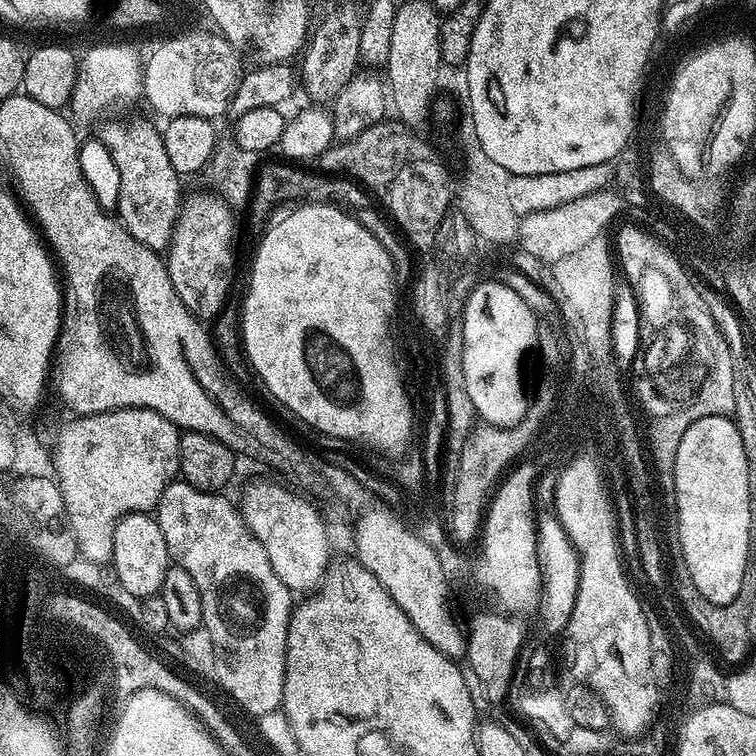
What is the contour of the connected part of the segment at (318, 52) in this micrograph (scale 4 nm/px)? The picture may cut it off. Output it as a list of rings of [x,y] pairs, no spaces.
[[[333,10],[325,11],[325,15],[319,22],[318,26],[313,27],[309,39],[307,41],[305,50],[303,51],[300,62],[302,62],[302,76],[300,72],[300,80],[304,82],[304,88],[309,96],[309,101],[316,104],[331,103],[338,93],[340,93],[345,86],[352,80],[359,69],[359,50],[360,50],[360,24],[356,23],[356,16],[354,10]]]

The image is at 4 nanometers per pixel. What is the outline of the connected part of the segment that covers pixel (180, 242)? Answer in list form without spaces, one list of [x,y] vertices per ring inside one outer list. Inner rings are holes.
[[[200,192],[181,203],[176,225],[172,227],[172,239],[166,249],[170,282],[178,298],[182,298],[186,310],[193,312],[201,322],[215,321],[230,300],[228,291],[232,288],[232,275],[236,272],[236,220],[232,215],[233,209],[219,195],[211,196],[208,192]]]

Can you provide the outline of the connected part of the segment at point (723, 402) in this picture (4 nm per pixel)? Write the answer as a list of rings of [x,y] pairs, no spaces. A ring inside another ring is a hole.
[[[628,224],[617,230],[616,240],[614,236],[614,256],[622,276],[624,271],[623,279],[633,290],[637,311],[644,308],[644,348],[648,348],[648,352],[644,352],[644,364],[648,364],[648,376],[640,380],[640,397],[643,397],[652,417],[652,451],[656,455],[656,463],[661,473],[671,479],[678,442],[682,442],[682,434],[686,434],[688,427],[707,416],[731,417],[734,413],[736,378],[731,366],[730,350],[726,338],[713,327],[717,317],[708,309],[703,294],[692,285],[688,277],[689,269],[682,263],[680,256],[657,235],[648,230],[643,232],[636,224]]]

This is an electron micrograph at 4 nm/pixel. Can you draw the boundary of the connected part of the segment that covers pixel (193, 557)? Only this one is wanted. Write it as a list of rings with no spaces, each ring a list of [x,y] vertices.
[[[175,480],[162,492],[162,498],[159,499],[154,509],[159,529],[162,530],[166,540],[169,559],[178,566],[182,566],[182,570],[186,570],[190,578],[194,578],[198,570],[204,570],[202,574],[198,574],[198,582],[194,582],[194,586],[199,588],[198,594],[202,602],[210,604],[206,606],[208,616],[202,625],[204,632],[214,626],[220,626],[218,618],[214,616],[214,602],[212,602],[214,592],[212,590],[216,590],[222,576],[230,574],[238,564],[242,564],[242,560],[246,560],[248,570],[252,570],[254,566],[256,572],[268,570],[270,564],[270,558],[266,557],[265,547],[245,525],[243,515],[238,513],[237,507],[235,510],[226,497],[227,495],[221,493],[200,491],[183,480]]]

